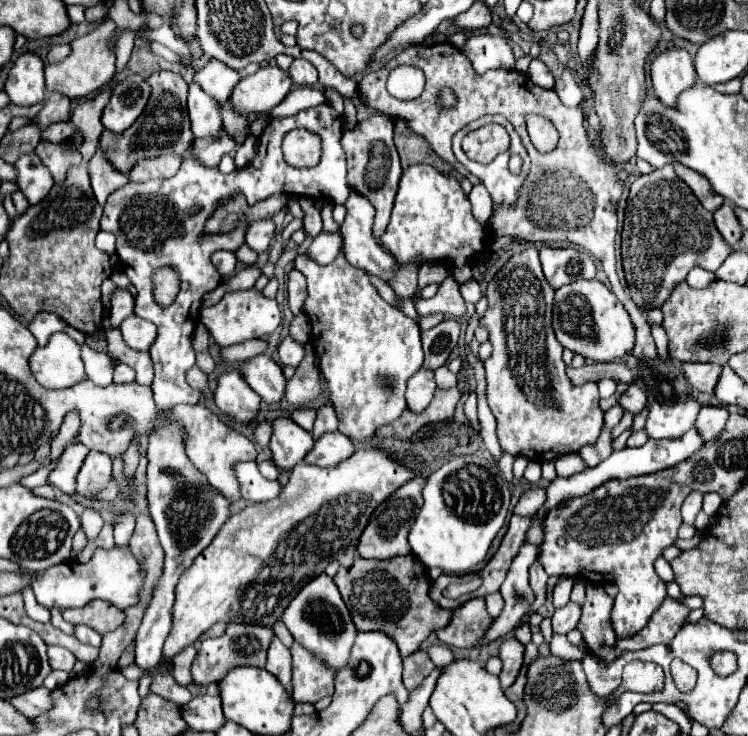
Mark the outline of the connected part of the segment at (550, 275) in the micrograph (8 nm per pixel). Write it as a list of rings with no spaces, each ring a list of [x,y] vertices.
[[[542,247],[540,263],[542,263],[546,279],[550,281],[550,285],[554,289],[560,289],[562,285],[568,285],[578,279],[594,279],[596,277],[594,259],[592,259],[592,255],[588,255],[582,249]]]

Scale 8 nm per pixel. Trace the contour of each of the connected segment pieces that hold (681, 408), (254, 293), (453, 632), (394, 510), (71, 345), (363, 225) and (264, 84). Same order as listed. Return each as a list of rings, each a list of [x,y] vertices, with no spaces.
[[[694,399],[670,403],[670,405],[652,403],[644,429],[648,437],[654,437],[654,439],[682,437],[690,427],[694,427],[694,421],[700,409],[702,405]]]
[[[252,287],[246,291],[228,291],[216,305],[202,309],[200,321],[208,327],[218,345],[236,345],[240,341],[260,339],[272,333],[280,325],[280,309],[276,299],[268,299]]]
[[[470,599],[458,609],[454,609],[454,617],[448,627],[438,629],[436,635],[444,645],[476,647],[486,635],[492,621],[494,617],[488,615],[484,599]]]
[[[412,479],[406,485],[402,485],[400,489],[396,489],[388,501],[384,501],[370,517],[368,525],[364,527],[360,541],[358,541],[358,555],[364,559],[390,559],[394,555],[402,555],[402,553],[410,553],[410,545],[408,545],[408,531],[412,527],[412,523],[416,521],[418,509],[422,507],[422,485],[426,483],[426,479]]]
[[[54,333],[44,347],[36,347],[28,363],[34,379],[46,389],[70,387],[86,375],[80,345],[66,333]]]
[[[352,191],[350,197],[346,199],[346,209],[348,215],[340,227],[342,237],[344,237],[344,255],[348,259],[350,265],[364,269],[368,275],[374,275],[378,279],[382,279],[384,283],[390,285],[390,281],[394,279],[394,275],[398,273],[398,263],[396,259],[376,241],[376,237],[372,235],[372,221],[374,221],[374,207],[370,205],[370,201],[366,201],[366,197],[362,197],[360,193]]]
[[[278,65],[260,67],[256,73],[246,75],[238,89],[234,89],[232,105],[242,113],[250,111],[270,111],[276,107],[290,91],[292,81],[288,71]]]

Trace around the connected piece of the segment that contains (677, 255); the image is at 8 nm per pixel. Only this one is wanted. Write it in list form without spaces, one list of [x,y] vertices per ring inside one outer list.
[[[672,165],[640,175],[632,183],[622,229],[622,265],[630,297],[638,307],[660,307],[694,265],[716,271],[728,253],[732,247],[716,231],[712,213],[698,203]]]

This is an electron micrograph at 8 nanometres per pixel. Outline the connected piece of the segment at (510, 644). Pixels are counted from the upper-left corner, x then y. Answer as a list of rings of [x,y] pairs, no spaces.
[[[514,637],[506,639],[502,643],[502,647],[500,647],[500,659],[504,663],[502,673],[500,673],[502,689],[508,689],[514,683],[514,679],[522,667],[522,655],[524,655],[524,645],[518,643]]]

